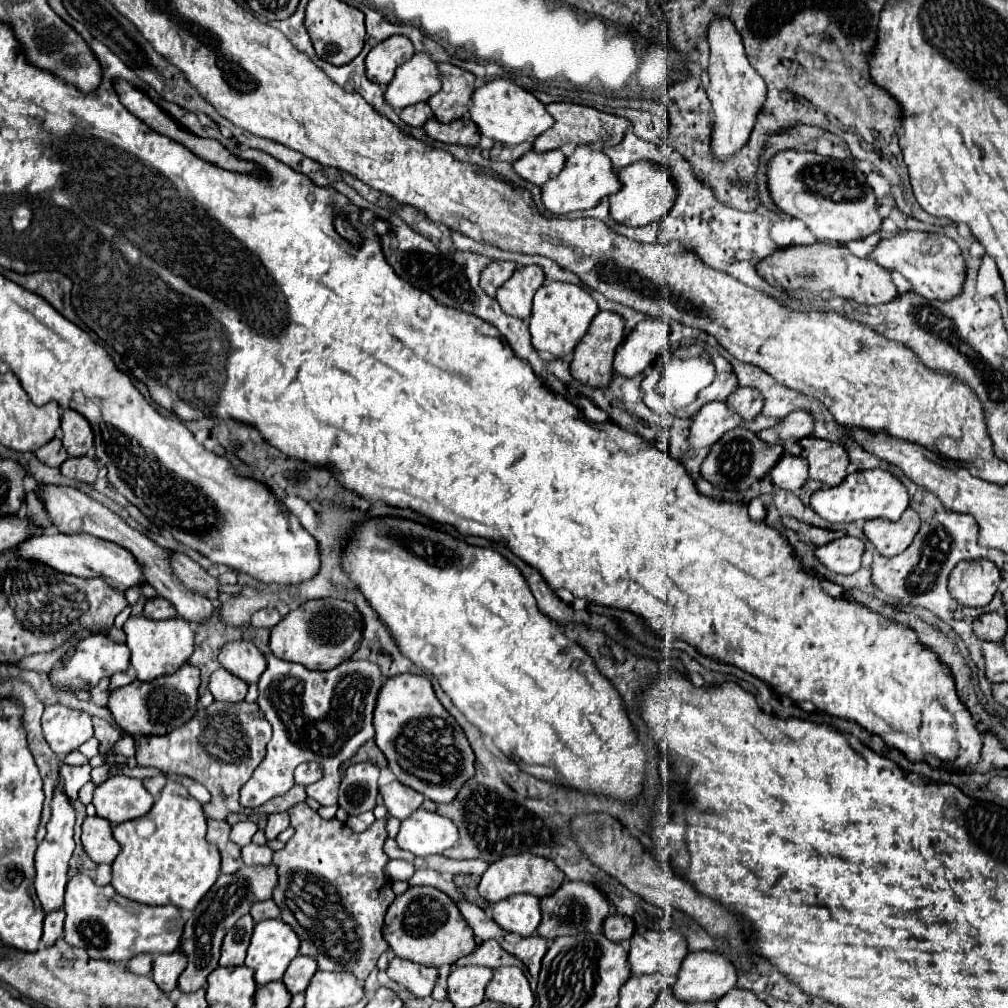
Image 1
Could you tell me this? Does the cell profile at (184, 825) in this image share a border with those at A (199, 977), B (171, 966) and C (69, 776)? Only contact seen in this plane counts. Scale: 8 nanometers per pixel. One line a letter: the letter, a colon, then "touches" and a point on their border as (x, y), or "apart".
A: touches (205, 895)
B: apart
C: apart

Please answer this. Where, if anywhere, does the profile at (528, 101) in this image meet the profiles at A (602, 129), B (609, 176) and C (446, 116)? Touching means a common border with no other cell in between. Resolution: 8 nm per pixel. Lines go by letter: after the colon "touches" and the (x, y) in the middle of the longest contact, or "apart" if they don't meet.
A: touches (551, 126)
B: apart
C: touches (469, 102)

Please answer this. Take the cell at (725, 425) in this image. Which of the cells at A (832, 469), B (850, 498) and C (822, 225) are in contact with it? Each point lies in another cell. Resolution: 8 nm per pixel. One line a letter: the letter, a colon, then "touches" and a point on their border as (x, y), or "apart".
A: apart
B: apart
C: apart

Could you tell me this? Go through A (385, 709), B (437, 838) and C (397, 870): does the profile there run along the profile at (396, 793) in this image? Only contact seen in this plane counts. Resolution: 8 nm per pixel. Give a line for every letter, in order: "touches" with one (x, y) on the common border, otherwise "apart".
A: touches (411, 788)
B: touches (411, 813)
C: apart

